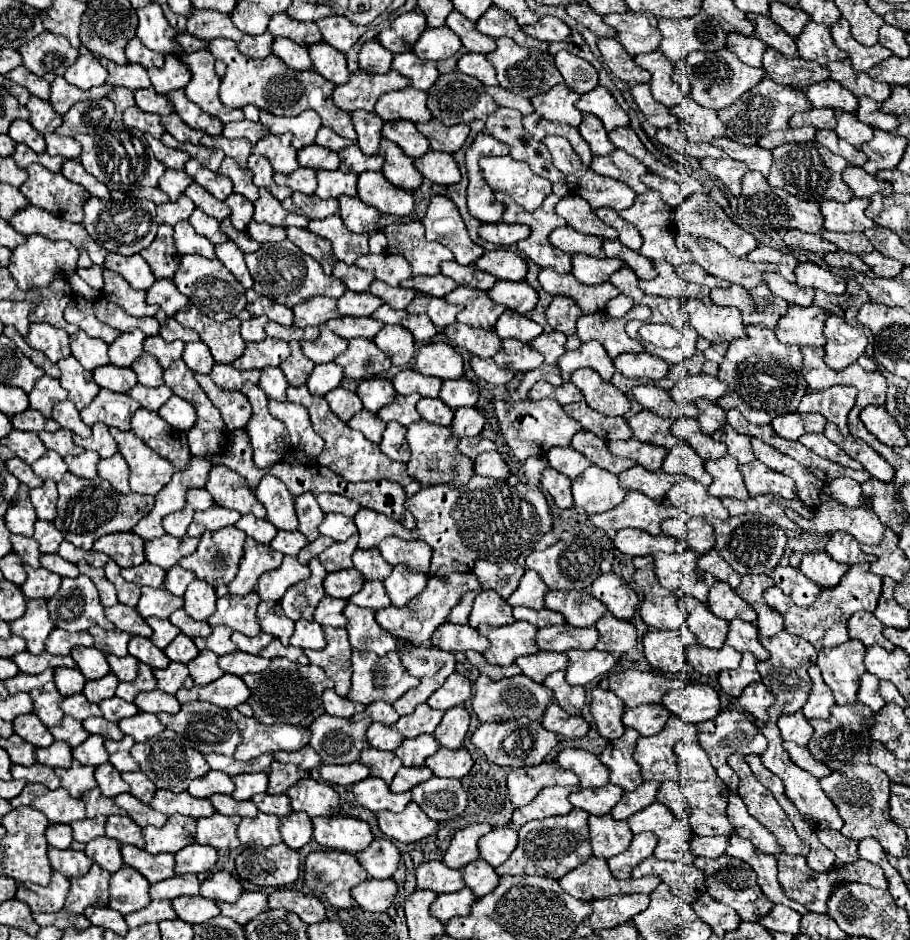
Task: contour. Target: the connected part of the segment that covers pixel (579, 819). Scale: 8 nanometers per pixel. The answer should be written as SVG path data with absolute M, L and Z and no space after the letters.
M573 810L567 816L549 816L543 820L531 820L519 828L519 842L513 850L511 858L495 868L499 876L505 874L519 874L519 876L549 876L549 878L563 878L567 872L581 866L587 858L591 858L591 844L589 844L589 828L587 828L585 810Z

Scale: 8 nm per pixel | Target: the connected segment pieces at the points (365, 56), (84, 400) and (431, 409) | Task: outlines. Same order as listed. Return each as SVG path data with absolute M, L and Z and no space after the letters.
M369 40L361 46L359 52L359 66L365 72L375 72L375 74L387 74L391 70L393 54L379 44L379 40Z
M73 356L57 362L57 366L61 370L59 382L69 392L69 400L77 406L77 410L83 410L99 392L95 380L91 378L91 372L87 372Z
M421 398L417 404L417 410L419 410L421 418L425 418L433 424L449 426L453 420L453 410L439 398Z

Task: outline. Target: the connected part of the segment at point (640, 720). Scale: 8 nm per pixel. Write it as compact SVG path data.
M643 704L639 708L627 708L623 714L623 724L635 728L641 736L653 736L661 732L669 718L669 710L661 704Z

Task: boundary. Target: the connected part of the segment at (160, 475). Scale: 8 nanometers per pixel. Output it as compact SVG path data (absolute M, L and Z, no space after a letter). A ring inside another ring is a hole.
M111 428L111 436L115 438L119 452L129 464L133 492L155 496L175 474L173 464L167 458L159 456L155 450L151 450L131 430L123 432L117 428Z

